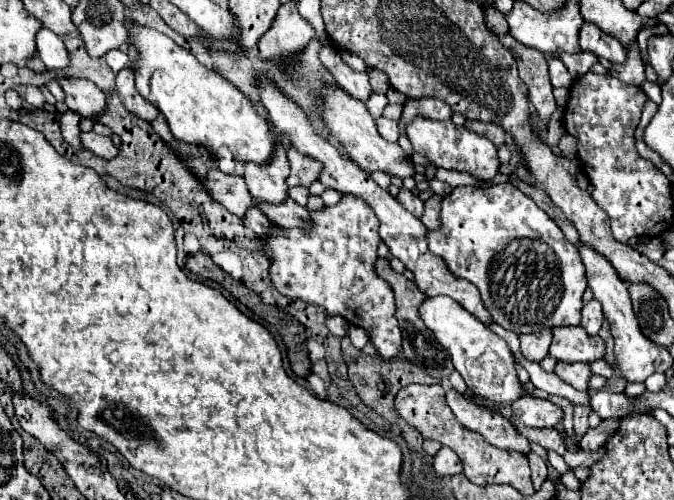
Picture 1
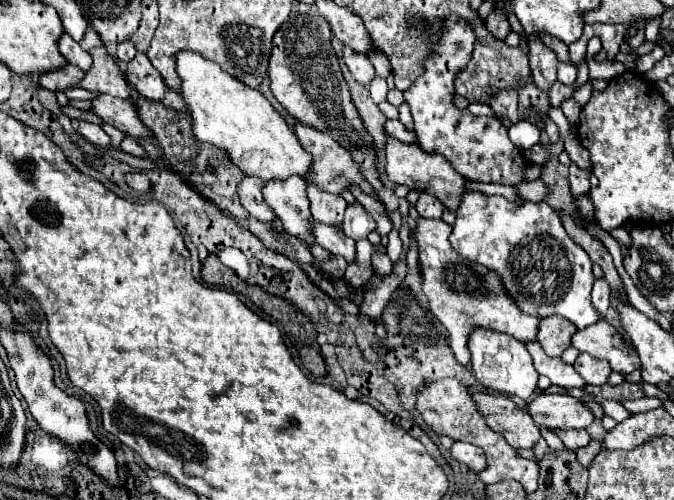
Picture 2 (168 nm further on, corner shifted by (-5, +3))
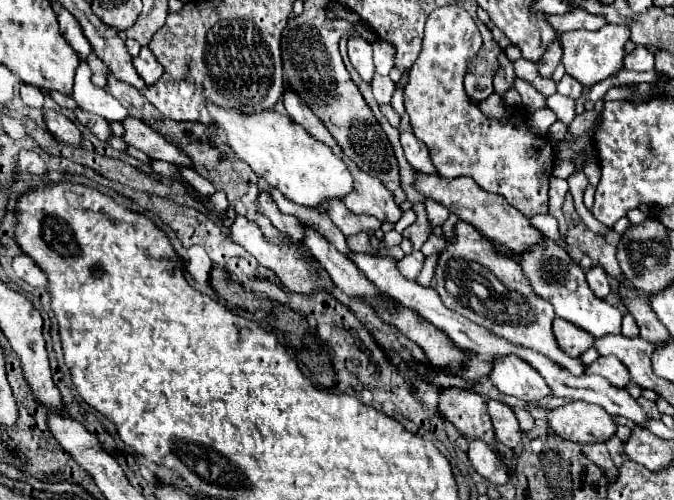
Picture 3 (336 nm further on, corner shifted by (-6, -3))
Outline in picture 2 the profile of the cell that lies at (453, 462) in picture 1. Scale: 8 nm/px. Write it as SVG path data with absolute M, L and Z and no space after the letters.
M455 442L451 448L451 456L457 462L467 464L473 472L481 472L485 470L485 454L479 446L473 446L469 442Z

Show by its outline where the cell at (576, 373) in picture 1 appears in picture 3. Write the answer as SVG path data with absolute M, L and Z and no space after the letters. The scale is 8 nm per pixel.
M600 356L596 362L586 366L586 374L598 374L618 388L624 388L630 382L626 366L622 366L622 362L618 362L618 358L614 356Z

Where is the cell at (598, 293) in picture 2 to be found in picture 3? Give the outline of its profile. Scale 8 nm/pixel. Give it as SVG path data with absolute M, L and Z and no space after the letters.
M594 266L592 270L586 272L586 280L590 284L590 290L598 296L598 298L606 298L610 292L612 292L612 286L610 286L610 280L606 276L606 272L600 268L600 266Z

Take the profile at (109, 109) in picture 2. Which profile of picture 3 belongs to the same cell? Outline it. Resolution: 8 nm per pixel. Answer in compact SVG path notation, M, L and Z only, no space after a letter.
M124 118L122 126L124 126L122 140L128 146L142 150L146 156L156 158L156 160L166 160L172 164L190 166L190 162L186 162L186 154L178 154L178 148L170 146L156 130L146 126L146 122L142 122L138 118Z

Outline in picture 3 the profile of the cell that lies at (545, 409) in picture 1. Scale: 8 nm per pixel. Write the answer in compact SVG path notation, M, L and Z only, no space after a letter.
M570 402L556 410L548 410L546 420L558 436L582 444L606 442L616 432L610 414L600 406L586 402Z

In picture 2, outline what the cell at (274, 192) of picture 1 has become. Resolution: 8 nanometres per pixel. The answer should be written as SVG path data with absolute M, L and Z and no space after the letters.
M289 176L283 182L271 180L263 186L265 202L277 212L277 218L283 222L283 228L313 246L313 234L309 232L307 222L313 220L307 198L307 182L299 176Z

